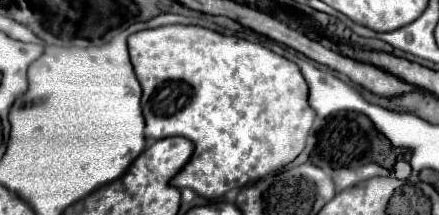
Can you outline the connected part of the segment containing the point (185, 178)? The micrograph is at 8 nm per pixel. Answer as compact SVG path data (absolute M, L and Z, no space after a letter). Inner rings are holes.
M165 25L133 33L129 37L129 57L143 87L145 135L149 139L181 135L195 143L193 157L171 179L173 187L189 187L201 197L217 199L231 189L241 189L289 165L305 149L315 121L315 109L311 109L307 97L307 81L293 61L269 51L261 43L223 35L199 25Z

